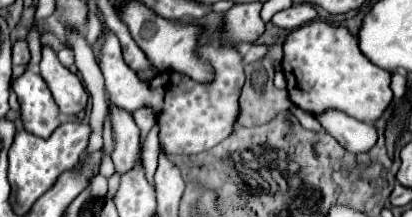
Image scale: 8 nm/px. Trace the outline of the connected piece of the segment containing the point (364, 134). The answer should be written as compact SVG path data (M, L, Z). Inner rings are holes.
M323 113L319 115L319 123L323 129L339 141L339 145L353 153L365 153L377 143L377 129L371 123L355 121L345 113Z

